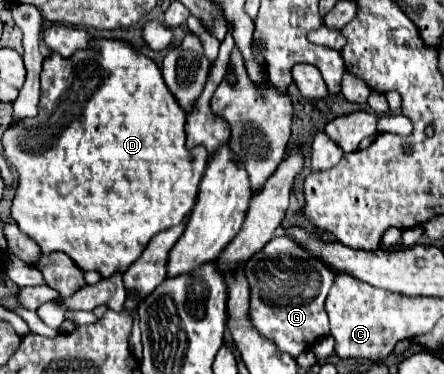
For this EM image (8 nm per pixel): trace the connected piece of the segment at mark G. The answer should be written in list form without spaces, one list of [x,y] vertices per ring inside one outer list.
[[[277,236],[245,264],[245,270],[251,284],[251,320],[277,348],[297,356],[329,334],[325,298],[335,274],[317,256],[311,258],[311,254],[289,236]]]

